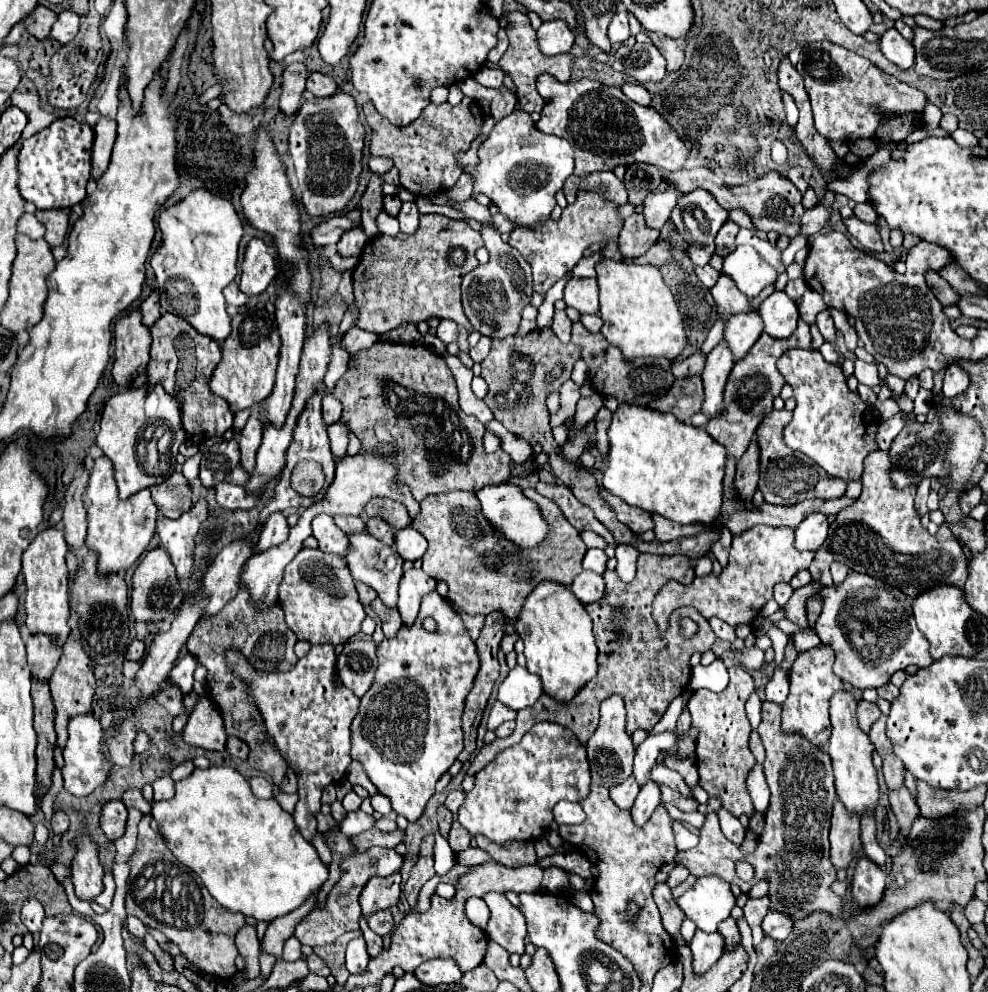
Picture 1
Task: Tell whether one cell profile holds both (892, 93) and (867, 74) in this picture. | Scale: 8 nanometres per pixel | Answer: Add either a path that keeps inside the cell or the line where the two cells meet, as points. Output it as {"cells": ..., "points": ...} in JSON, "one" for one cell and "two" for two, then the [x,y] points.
{"cells":"one","points":[[879,83]]}

